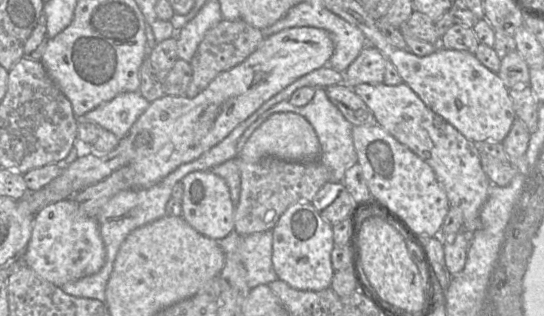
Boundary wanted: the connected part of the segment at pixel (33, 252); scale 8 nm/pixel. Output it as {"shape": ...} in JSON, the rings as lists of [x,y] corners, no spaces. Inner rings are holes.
{"shape":[[[64,199],[49,204],[36,213],[32,223],[30,239],[21,254],[20,260],[44,280],[61,287],[68,282],[76,281],[100,271],[105,264],[105,254],[105,246],[97,220],[86,216],[74,200]]]}

